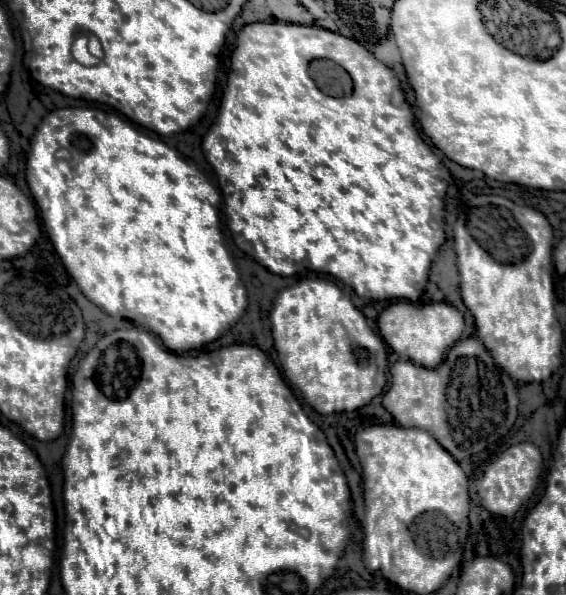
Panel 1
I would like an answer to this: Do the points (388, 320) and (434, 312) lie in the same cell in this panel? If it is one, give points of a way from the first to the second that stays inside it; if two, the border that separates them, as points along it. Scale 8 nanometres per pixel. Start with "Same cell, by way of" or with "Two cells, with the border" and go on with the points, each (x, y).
Same cell, by way of (411, 315)

